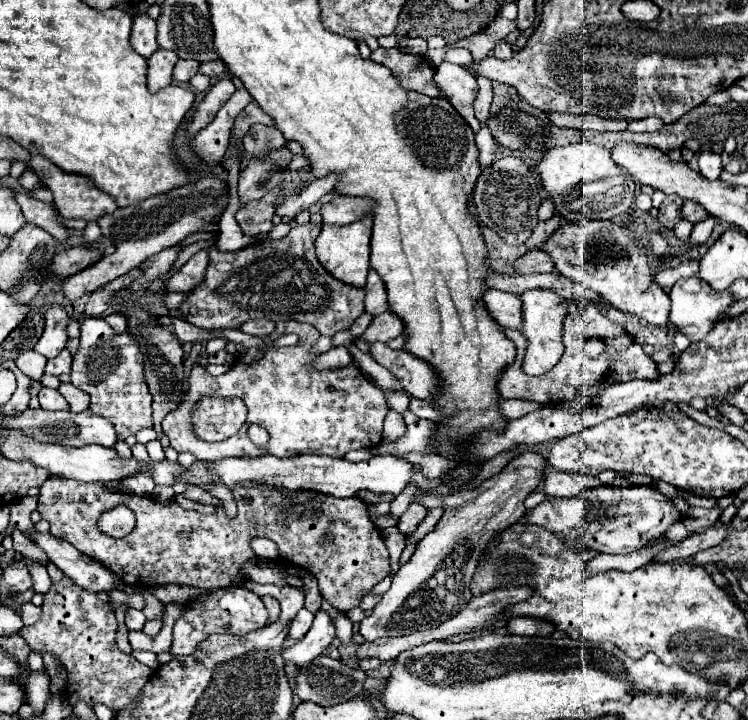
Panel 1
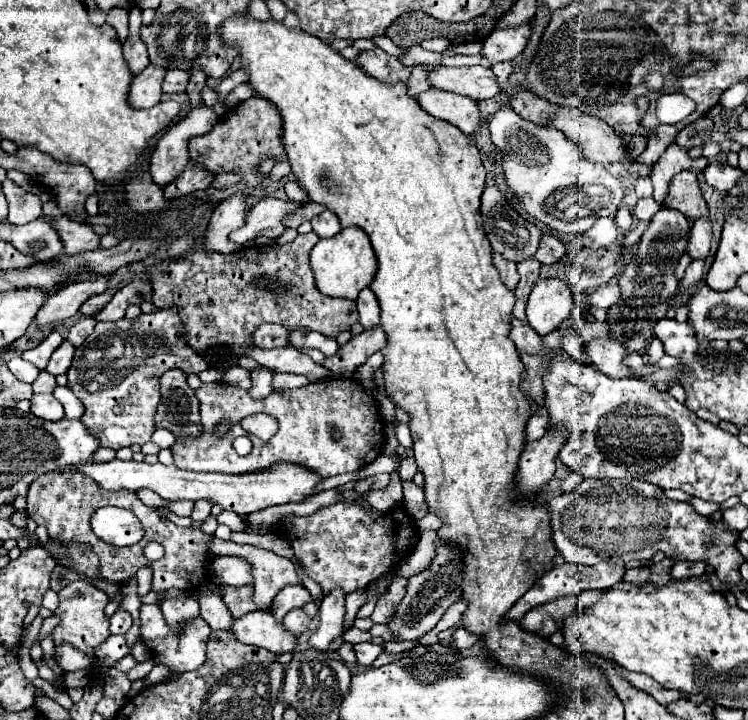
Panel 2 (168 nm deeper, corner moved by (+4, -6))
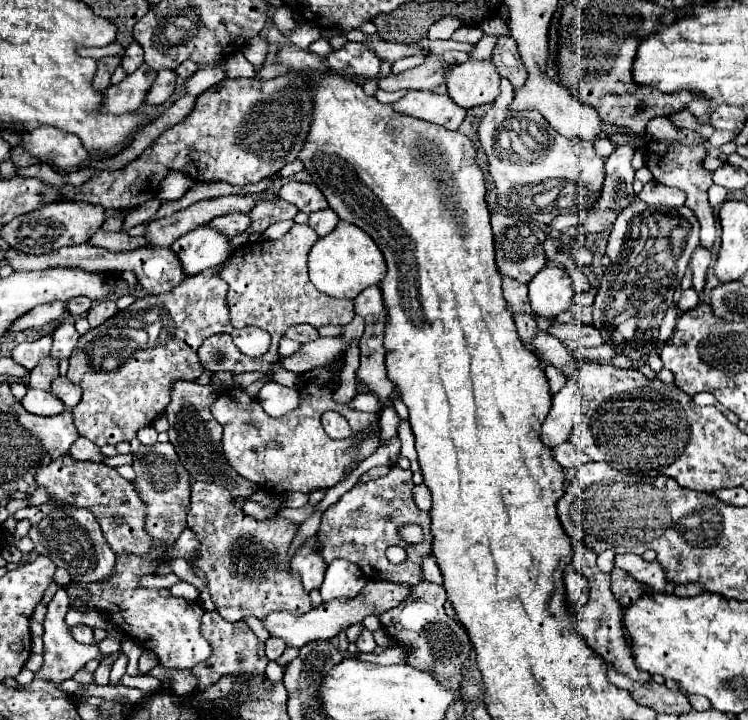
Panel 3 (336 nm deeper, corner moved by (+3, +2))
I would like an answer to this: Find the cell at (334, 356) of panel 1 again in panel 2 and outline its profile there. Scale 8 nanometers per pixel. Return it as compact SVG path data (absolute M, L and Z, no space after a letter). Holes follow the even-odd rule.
M274 374L274 380L272 380L272 388L302 388L306 384L310 384L312 380L306 378L306 376L296 376L296 374Z

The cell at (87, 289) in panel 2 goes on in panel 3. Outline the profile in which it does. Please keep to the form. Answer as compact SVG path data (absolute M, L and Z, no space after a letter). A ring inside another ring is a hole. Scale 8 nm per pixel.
M49 302L49 304L41 304L29 312L25 312L19 322L13 324L13 330L9 330L9 334L27 330L27 328L41 328L49 322L61 320L65 314L65 302Z

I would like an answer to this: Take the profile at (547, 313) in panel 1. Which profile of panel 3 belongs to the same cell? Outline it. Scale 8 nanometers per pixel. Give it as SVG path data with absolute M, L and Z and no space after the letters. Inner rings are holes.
M545 266L529 282L531 308L543 318L555 318L569 310L573 304L573 280L567 270L557 266Z

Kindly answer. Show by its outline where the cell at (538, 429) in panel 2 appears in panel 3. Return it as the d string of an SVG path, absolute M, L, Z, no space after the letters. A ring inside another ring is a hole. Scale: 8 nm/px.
M545 366L545 374L547 374L547 380L549 380L551 394L557 394L563 388L563 384L565 384L565 376L555 366Z

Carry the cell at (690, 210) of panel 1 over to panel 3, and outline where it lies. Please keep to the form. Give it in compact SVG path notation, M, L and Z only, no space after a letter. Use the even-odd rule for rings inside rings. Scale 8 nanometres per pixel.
M697 248L693 258L691 258L689 268L693 270L693 290L697 290L699 296L705 290L705 278L707 278L709 264L711 264L711 252L705 248Z

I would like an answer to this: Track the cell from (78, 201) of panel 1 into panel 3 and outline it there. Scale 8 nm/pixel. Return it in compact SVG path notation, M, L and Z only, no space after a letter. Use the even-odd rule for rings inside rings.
M41 126L27 132L21 144L41 162L55 164L57 168L63 168L67 172L75 172L89 158L77 136L53 126Z

